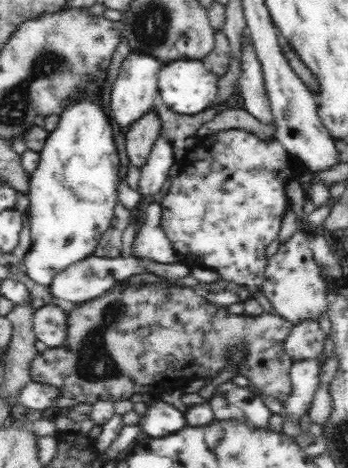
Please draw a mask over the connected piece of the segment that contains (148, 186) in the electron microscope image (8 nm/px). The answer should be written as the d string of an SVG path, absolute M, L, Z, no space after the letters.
M160 137L152 146L146 163L139 167L140 178L137 190L140 194L140 202L136 205L137 214L130 219L130 223L137 224L136 235L144 225L146 210L154 201L154 196L160 193L164 183L174 175L177 161L177 152L173 149L172 143L164 137Z

